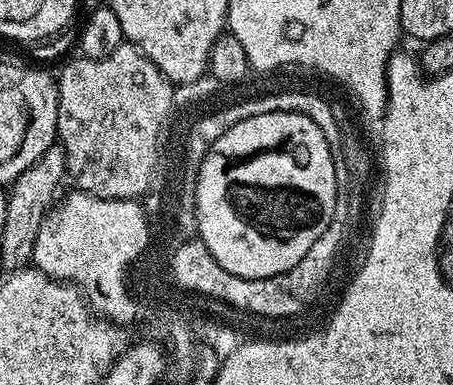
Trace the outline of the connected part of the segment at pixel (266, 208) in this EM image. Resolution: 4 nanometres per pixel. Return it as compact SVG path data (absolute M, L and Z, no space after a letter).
M265 112L261 116L249 116L249 120L241 120L225 132L214 142L207 151L203 163L199 166L199 174L196 177L196 224L198 226L197 238L204 242L213 259L217 260L226 272L234 276L245 278L263 278L277 276L278 273L287 272L313 248L316 240L321 240L321 234L333 220L333 212L337 199L337 177L334 176L334 158L331 155L329 144L325 136L321 136L321 128L309 116L297 112Z

